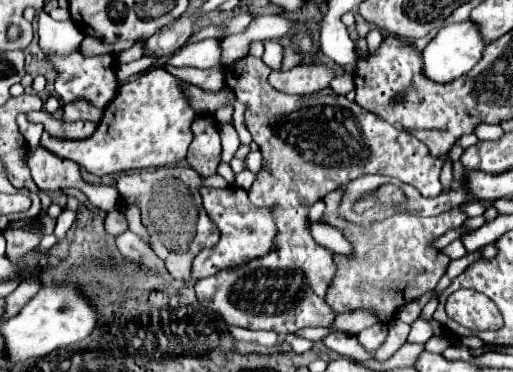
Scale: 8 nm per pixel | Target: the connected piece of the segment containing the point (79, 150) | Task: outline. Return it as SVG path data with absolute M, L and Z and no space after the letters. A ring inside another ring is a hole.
M157 65L117 87L115 99L105 107L103 119L99 121L91 137L59 139L43 131L39 145L51 149L53 153L59 153L59 157L69 157L93 175L107 175L143 167L163 167L185 159L189 143L193 139L191 121L195 117L197 113L189 107L179 87L179 79Z

